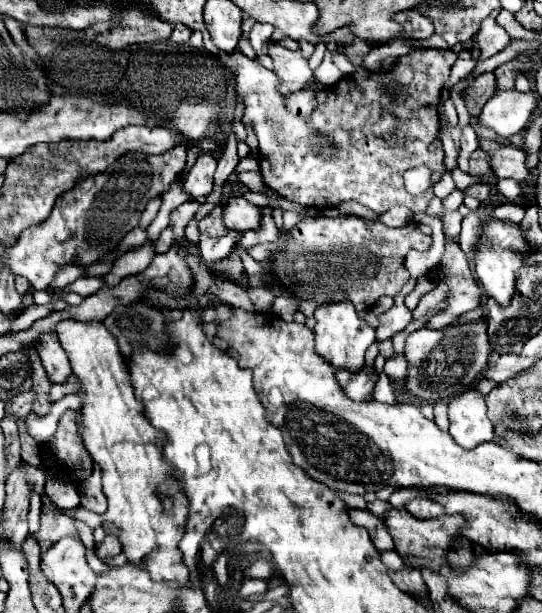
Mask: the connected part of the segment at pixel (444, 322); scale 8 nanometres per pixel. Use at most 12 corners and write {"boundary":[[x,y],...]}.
{"boundary":[[448,314],[430,316],[426,326],[444,328],[454,322]]}

